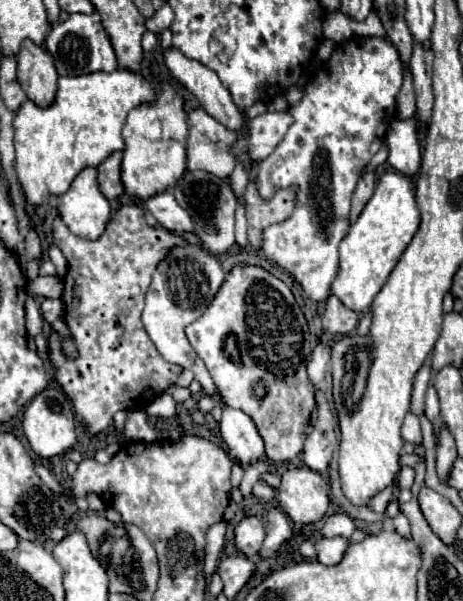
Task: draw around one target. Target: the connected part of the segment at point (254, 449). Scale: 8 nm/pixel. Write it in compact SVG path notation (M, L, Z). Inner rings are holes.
M226 409L222 417L222 439L230 447L230 455L242 463L242 467L264 457L264 441L254 421L243 411Z

